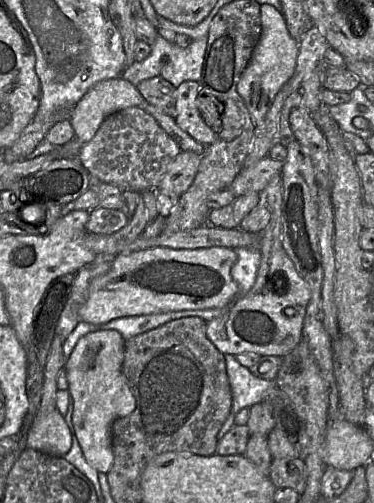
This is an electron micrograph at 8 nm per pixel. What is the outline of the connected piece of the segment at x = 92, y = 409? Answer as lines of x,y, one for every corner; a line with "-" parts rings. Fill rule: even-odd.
97,330
81,337
66,360
64,370
68,381
68,391
72,398
72,423
88,463
98,472
107,473
114,461
112,450
112,423
119,417
130,415
136,401
122,371
126,340
116,330

